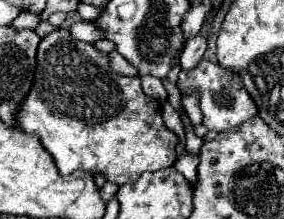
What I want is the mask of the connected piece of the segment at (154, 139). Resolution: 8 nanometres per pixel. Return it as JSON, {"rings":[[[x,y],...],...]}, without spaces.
{"rings":[[[64,28],[50,32],[38,46],[34,82],[16,112],[16,126],[28,134],[40,136],[42,146],[52,154],[60,174],[90,170],[122,186],[126,182],[136,182],[142,172],[156,172],[176,162],[178,136],[164,126],[162,106],[142,92],[140,78],[116,74],[110,68],[108,54],[98,52],[94,44],[74,40]]]}

